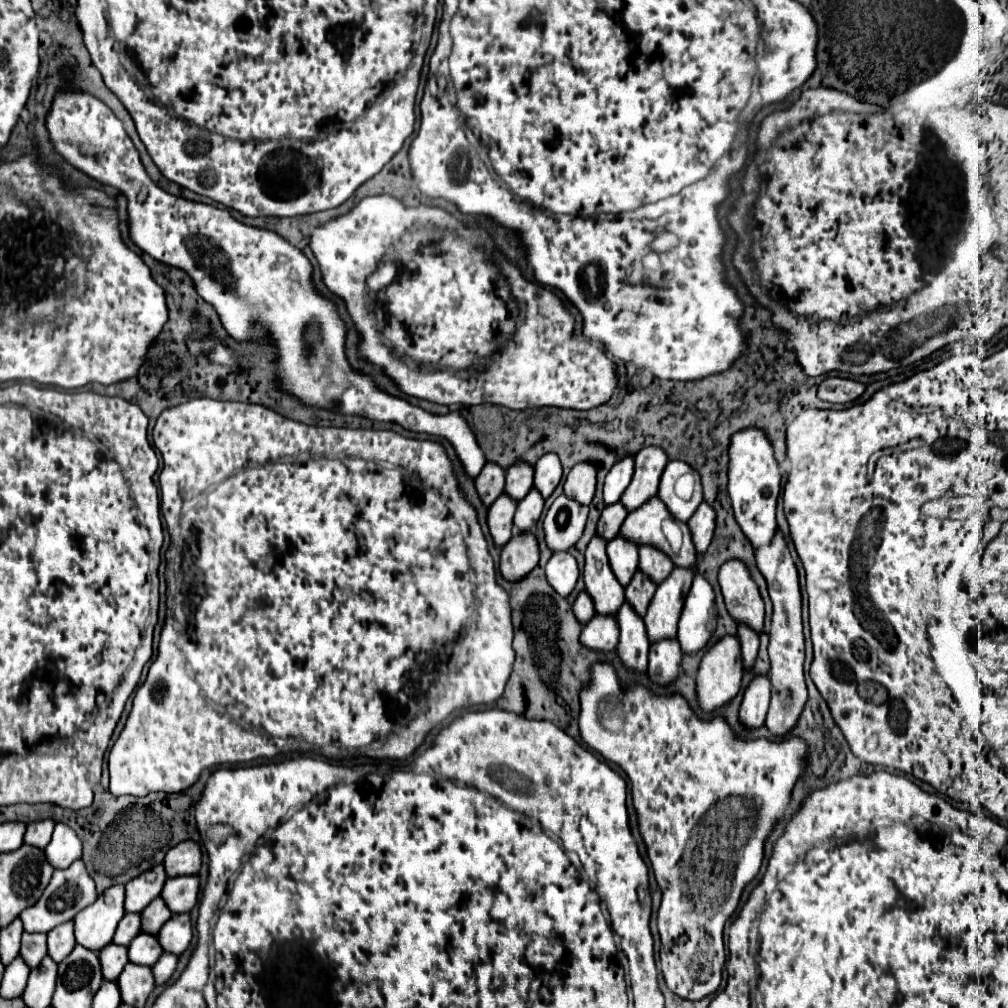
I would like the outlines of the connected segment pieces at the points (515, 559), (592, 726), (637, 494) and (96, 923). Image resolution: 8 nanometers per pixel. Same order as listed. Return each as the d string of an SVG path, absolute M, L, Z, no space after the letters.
M532 532L514 534L500 554L500 572L506 580L520 580L540 562L538 538Z
M594 662L590 668L590 682L580 690L578 728L582 740L590 749L600 752L606 760L616 762L630 778L632 804L638 816L638 830L646 844L646 852L656 882L662 890L662 904L658 910L658 926L662 938L660 970L664 974L668 988L686 1000L700 1000L708 994L714 994L722 982L722 968L726 962L726 952L722 942L724 924L736 912L742 890L760 872L758 868L762 866L766 838L772 834L778 820L782 818L786 804L792 798L792 788L804 772L806 766L804 758L808 758L808 744L800 736L794 738L788 736L778 742L766 738L758 740L736 738L724 716L716 716L712 720L700 720L680 692L674 692L670 696L660 696L642 684L630 684L624 690L616 674L616 668L610 662Z
M646 446L634 456L634 460L634 478L622 496L622 502L626 504L628 512L640 508L658 492L658 482L664 472L664 466L668 464L668 456L660 446Z
M116 884L104 890L94 904L74 918L76 942L94 952L112 942L118 922L124 916L124 886Z

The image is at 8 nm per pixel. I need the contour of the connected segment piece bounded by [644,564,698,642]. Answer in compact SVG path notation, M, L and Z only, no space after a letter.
M694 564L692 568L676 566L670 572L670 576L662 584L658 584L656 594L644 616L650 642L658 642L658 640L676 636L684 598L690 590L690 584L692 584L692 578L696 576L696 572L698 572L698 564Z

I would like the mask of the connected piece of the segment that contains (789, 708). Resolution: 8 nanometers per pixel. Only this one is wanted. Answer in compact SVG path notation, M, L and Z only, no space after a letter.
M780 530L772 536L770 544L756 548L756 564L762 572L762 576L768 582L768 592L774 604L774 616L772 616L772 628L770 628L770 680L772 680L772 700L770 700L770 712L766 716L766 726L772 734L784 736L794 726L796 720L806 704L808 692L804 684L804 634L802 634L802 592L800 592L800 580L798 580L798 568L796 562L786 546L786 538Z

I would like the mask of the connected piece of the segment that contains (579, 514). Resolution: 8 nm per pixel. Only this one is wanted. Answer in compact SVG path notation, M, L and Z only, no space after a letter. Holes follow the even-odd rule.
M560 494L552 502L544 518L544 532L546 532L548 548L552 552L562 552L574 546L584 532L586 518L588 518L588 506L572 500L566 494ZM548 528L554 534L548 534Z

